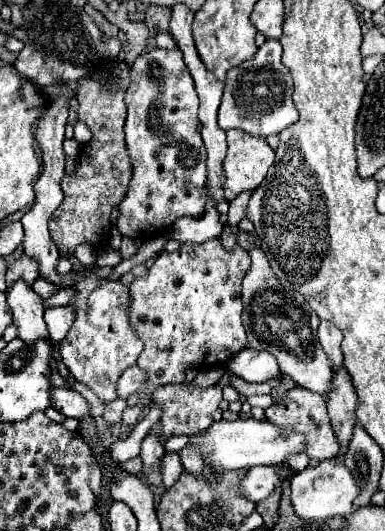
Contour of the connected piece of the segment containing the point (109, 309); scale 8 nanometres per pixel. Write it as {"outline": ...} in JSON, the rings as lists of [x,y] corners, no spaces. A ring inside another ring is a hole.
{"outline":[[[90,269],[78,271],[78,283],[74,285],[78,289],[78,295],[72,299],[72,305],[76,307],[76,321],[68,335],[62,339],[60,355],[72,377],[84,385],[88,385],[100,401],[108,403],[116,399],[116,379],[122,375],[124,369],[136,363],[140,351],[142,351],[142,341],[136,337],[132,327],[128,325],[128,287],[120,281],[108,281],[108,279],[98,279]]]}

